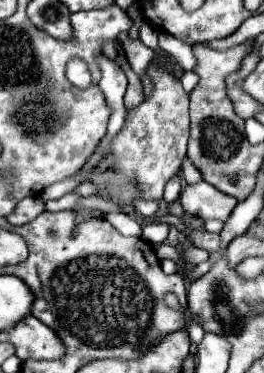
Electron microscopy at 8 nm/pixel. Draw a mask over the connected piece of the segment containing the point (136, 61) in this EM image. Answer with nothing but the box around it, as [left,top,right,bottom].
[118,32,156,94]

